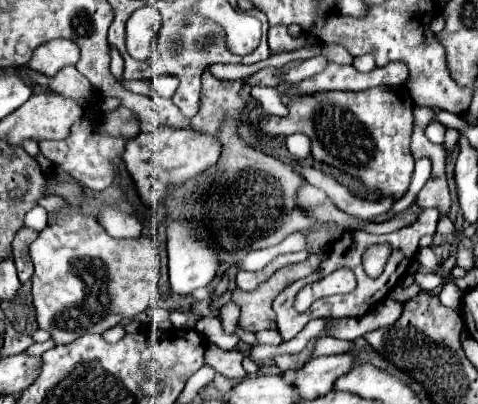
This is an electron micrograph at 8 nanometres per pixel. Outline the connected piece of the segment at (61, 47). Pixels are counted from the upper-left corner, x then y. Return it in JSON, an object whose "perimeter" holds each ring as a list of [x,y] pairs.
{"perimeter":[[[52,40],[36,48],[36,54],[28,66],[48,78],[56,76],[64,66],[74,66],[80,58],[80,50],[72,40]]]}

